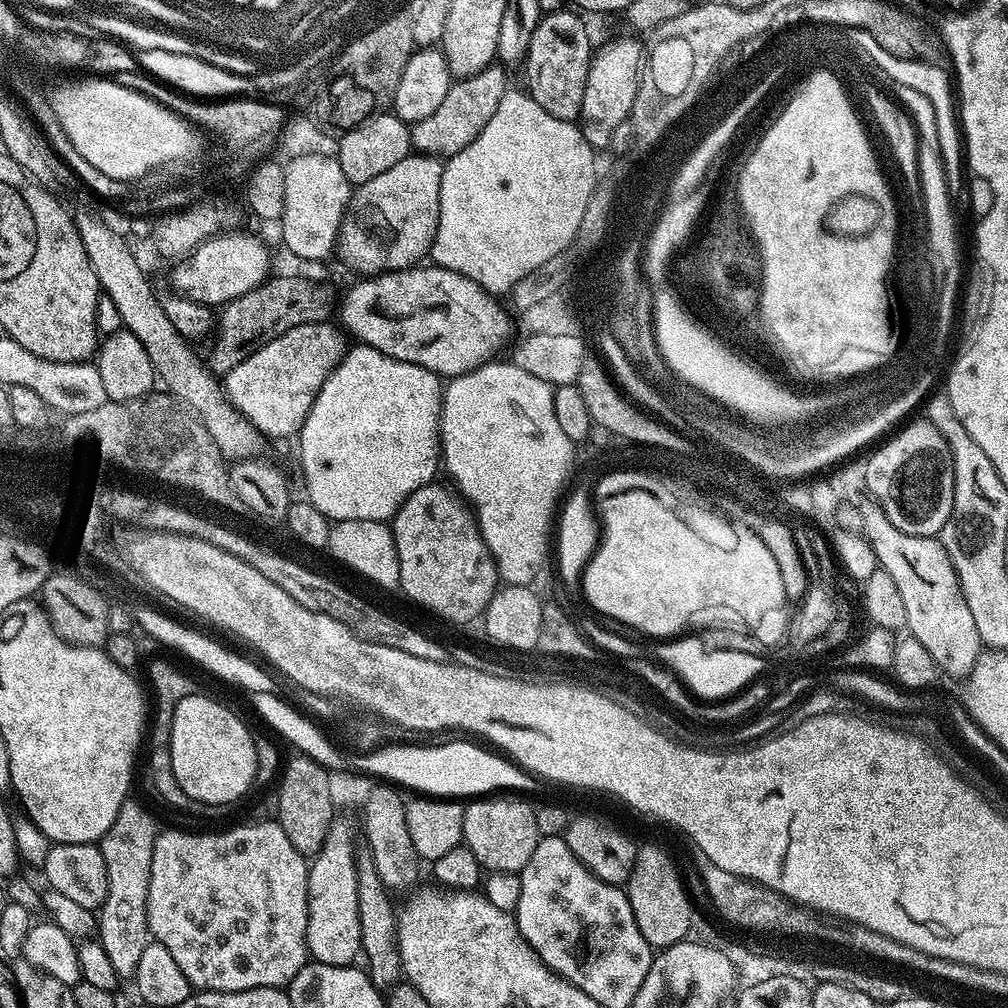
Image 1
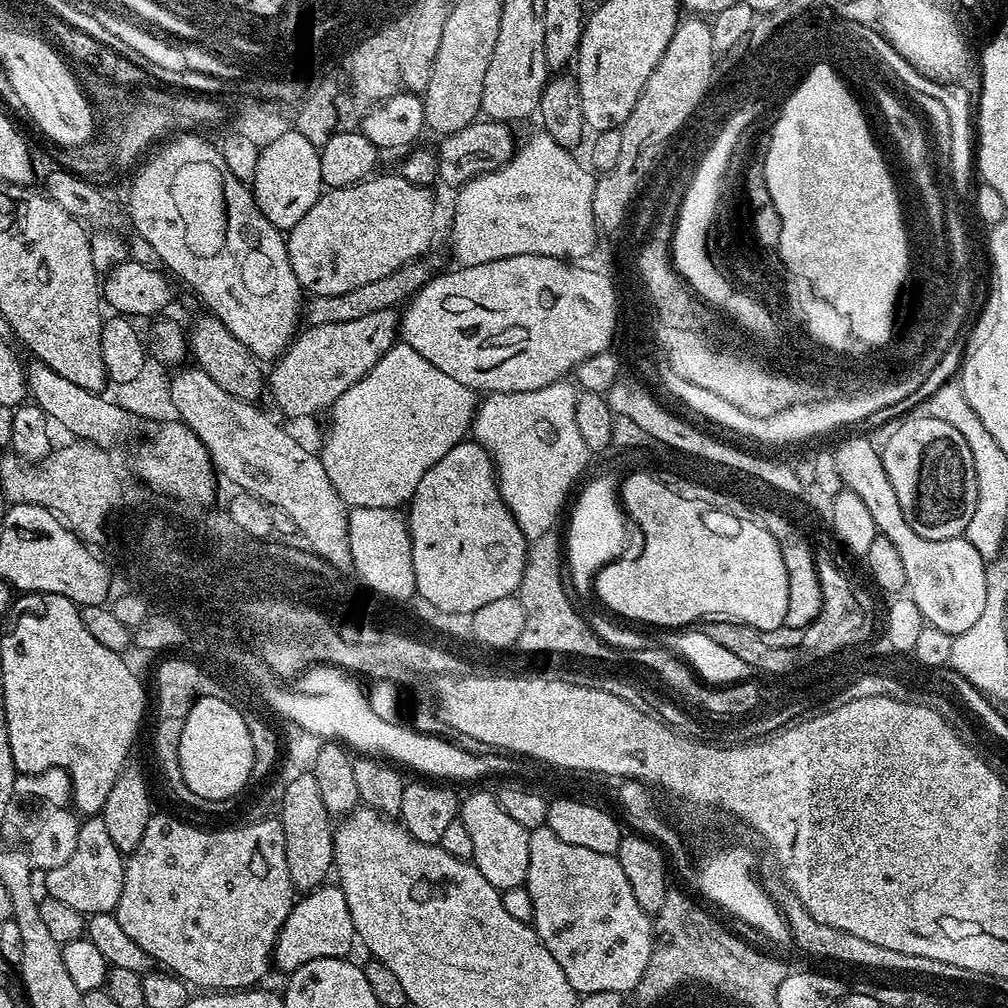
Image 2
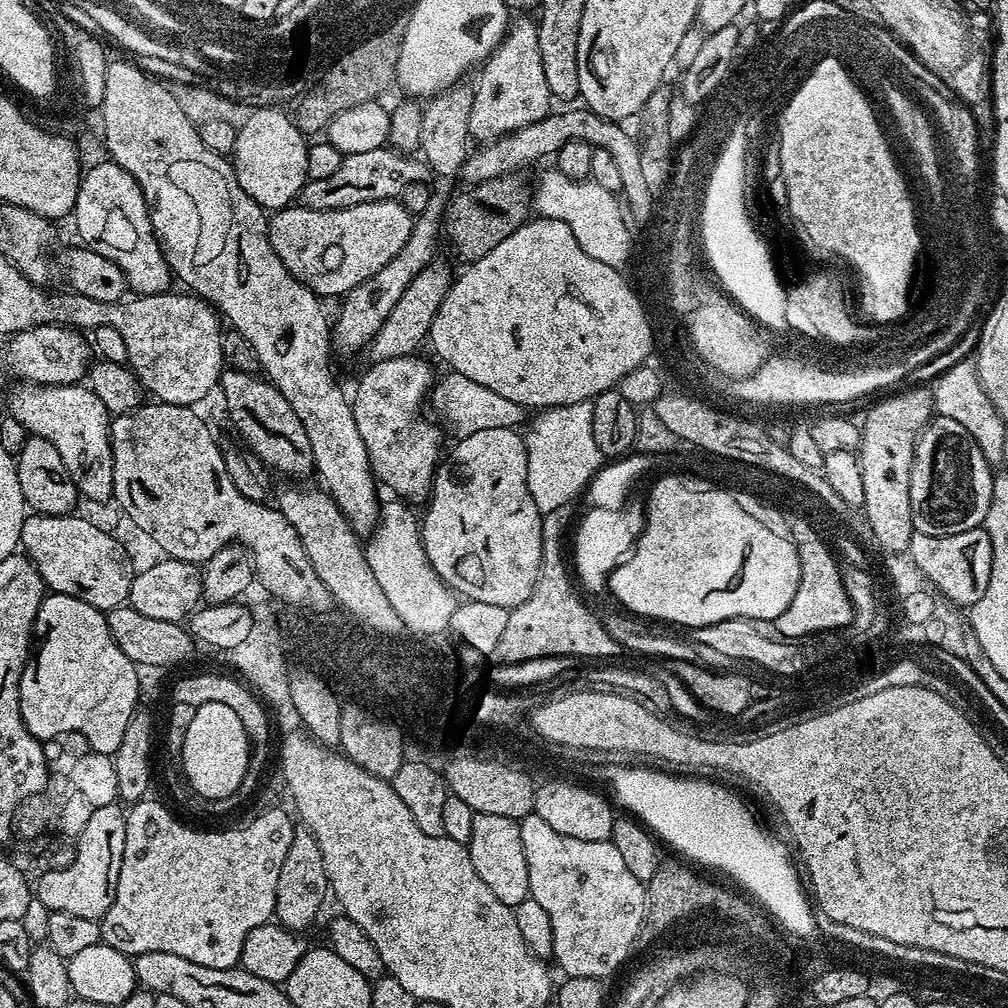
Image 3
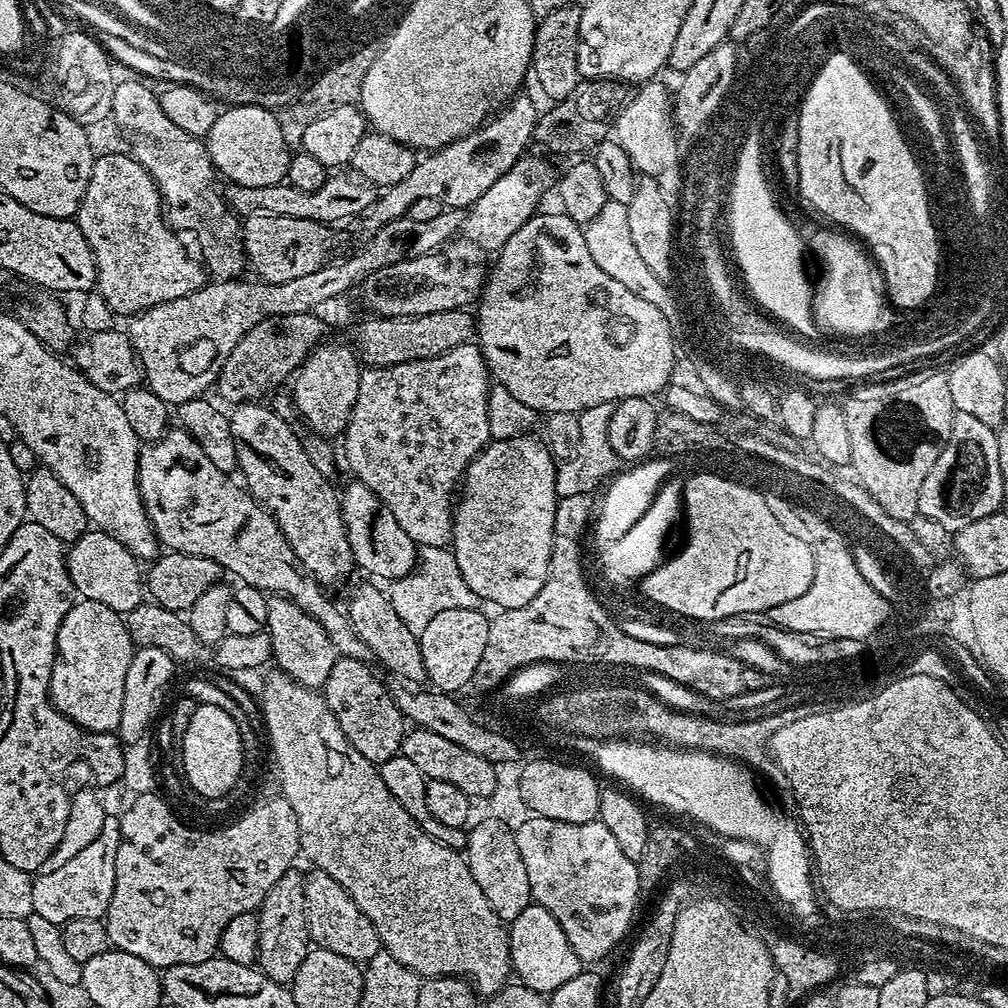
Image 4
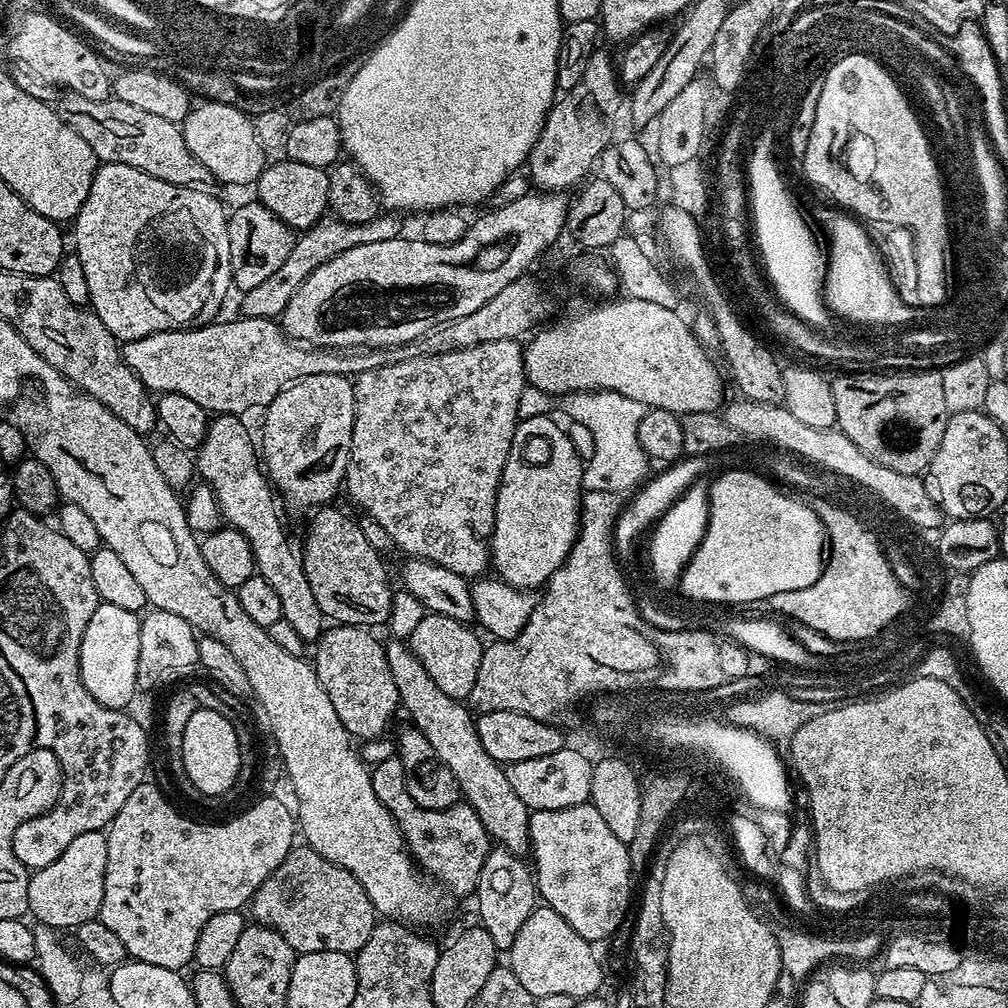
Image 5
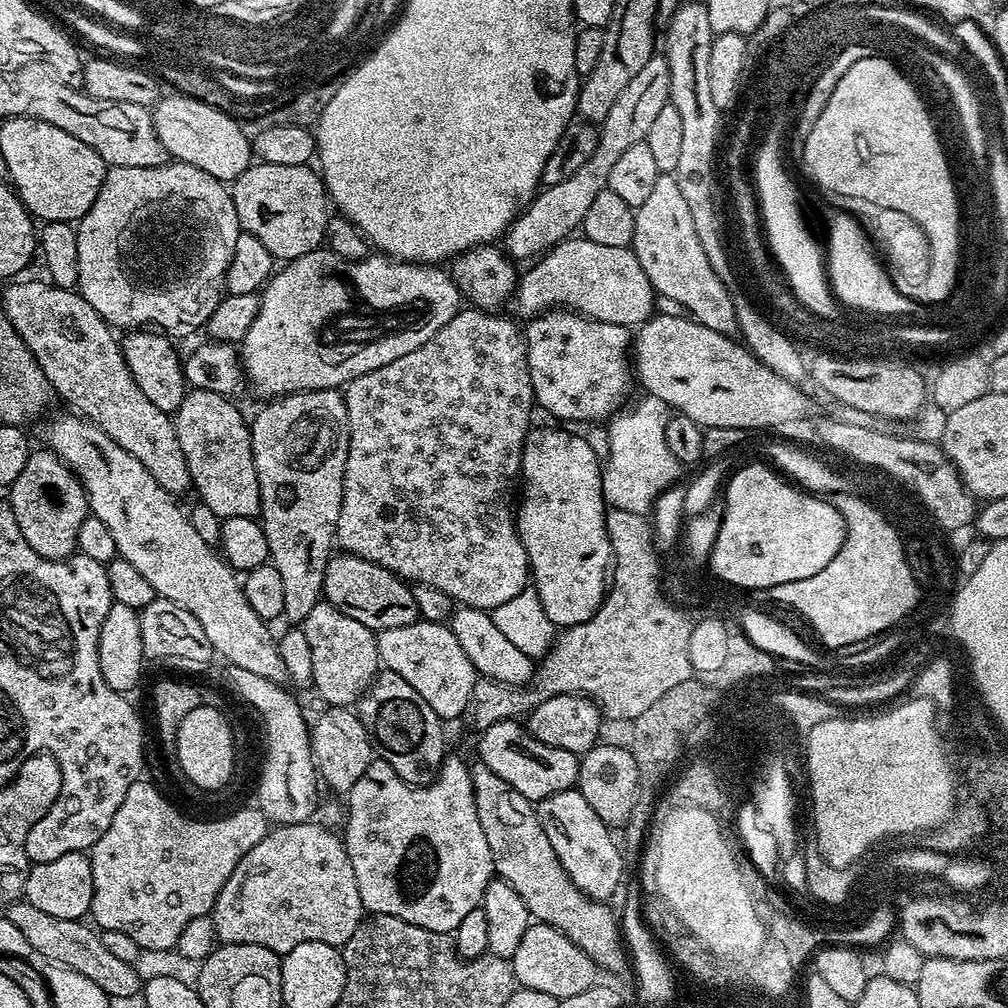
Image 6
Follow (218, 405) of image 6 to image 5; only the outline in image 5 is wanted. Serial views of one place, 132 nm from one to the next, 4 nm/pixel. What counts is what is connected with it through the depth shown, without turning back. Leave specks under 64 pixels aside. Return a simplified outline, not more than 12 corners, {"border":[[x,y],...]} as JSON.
{"border":[[240,416],[194,452],[221,517],[250,542],[283,620],[305,642],[326,618],[276,513]]}

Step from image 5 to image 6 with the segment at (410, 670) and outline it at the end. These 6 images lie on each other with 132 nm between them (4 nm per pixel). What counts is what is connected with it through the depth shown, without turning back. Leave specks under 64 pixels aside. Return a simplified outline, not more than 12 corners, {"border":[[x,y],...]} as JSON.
{"border":[[471,765],[495,875],[594,961],[629,959],[613,905],[562,870],[533,801]]}

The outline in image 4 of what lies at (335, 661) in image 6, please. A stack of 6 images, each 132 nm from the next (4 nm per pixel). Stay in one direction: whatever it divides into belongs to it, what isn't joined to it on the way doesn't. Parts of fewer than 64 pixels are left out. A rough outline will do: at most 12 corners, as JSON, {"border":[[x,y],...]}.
{"border":[[340,656],[322,695],[347,740],[378,766],[408,724],[387,683]]}

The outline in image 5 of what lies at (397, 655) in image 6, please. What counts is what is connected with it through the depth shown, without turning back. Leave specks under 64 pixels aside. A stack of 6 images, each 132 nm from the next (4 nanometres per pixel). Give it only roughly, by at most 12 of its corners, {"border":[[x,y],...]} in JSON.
{"border":[[425,614],[411,650],[442,694],[472,692],[485,649],[468,624]]}

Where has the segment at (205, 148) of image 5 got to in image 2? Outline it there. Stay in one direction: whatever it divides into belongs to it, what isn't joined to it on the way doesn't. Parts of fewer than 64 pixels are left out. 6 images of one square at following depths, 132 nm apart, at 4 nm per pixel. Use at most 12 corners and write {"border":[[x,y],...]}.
{"border":[[289,130],[261,147],[250,191],[293,228],[324,188],[320,150]]}

